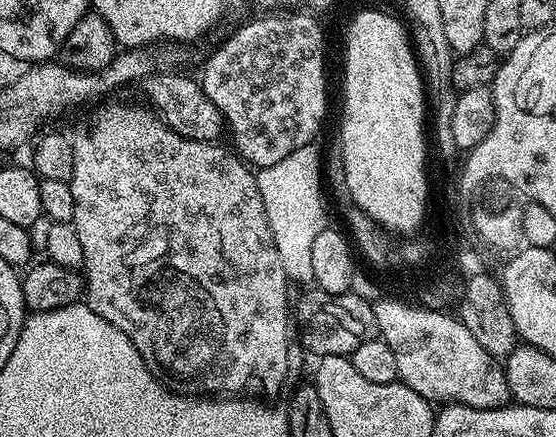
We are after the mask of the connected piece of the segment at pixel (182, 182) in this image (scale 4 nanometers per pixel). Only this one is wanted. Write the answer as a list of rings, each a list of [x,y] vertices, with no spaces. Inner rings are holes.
[[[108,102],[95,107],[92,123],[81,134],[72,134],[70,141],[74,152],[74,172],[70,183],[74,192],[74,216],[71,223],[82,244],[83,277],[86,279],[86,304],[102,320],[114,324],[138,348],[148,371],[159,378],[169,390],[189,396],[216,396],[223,392],[232,396],[243,386],[257,382],[268,394],[276,394],[288,372],[288,330],[290,334],[290,281],[279,260],[278,248],[263,207],[257,175],[243,158],[231,149],[223,150],[220,144],[199,142],[178,136],[147,105],[135,106],[132,102]]]

